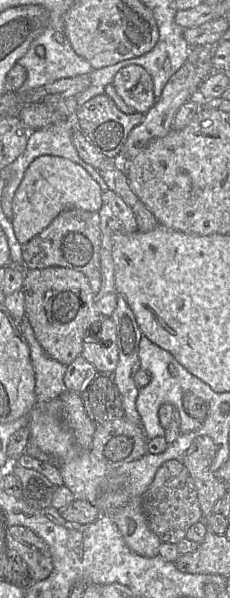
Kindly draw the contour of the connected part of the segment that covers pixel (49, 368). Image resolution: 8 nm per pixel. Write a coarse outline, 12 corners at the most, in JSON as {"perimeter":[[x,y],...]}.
{"perimeter":[[25,317],[22,333],[30,347],[38,403],[67,391],[67,366],[51,358]]}

